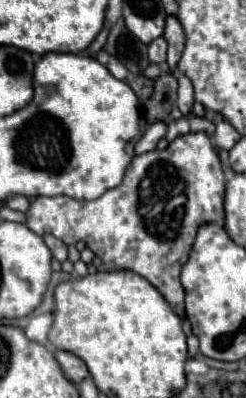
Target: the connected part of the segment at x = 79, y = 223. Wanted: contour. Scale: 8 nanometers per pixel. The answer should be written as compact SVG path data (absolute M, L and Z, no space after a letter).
M204 132L178 136L166 150L152 150L134 156L120 186L104 192L96 200L78 202L68 196L38 196L30 202L26 212L26 226L36 234L52 234L64 244L86 242L86 246L102 260L106 270L132 270L144 276L172 306L172 310L184 318L184 288L180 282L182 266L190 256L196 232L204 224L224 226L224 190L226 180L220 166L218 152Z

